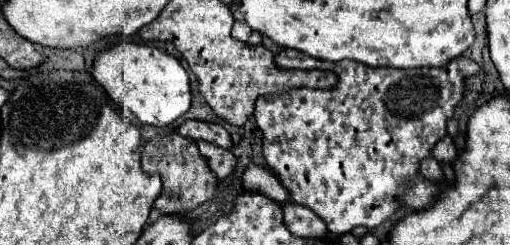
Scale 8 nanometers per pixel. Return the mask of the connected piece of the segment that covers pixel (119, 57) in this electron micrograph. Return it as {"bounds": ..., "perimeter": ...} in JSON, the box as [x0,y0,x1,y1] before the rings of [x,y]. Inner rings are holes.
{"bounds":[93,42,191,126],"perimeter":[[[123,42],[103,50],[95,58],[93,78],[117,104],[133,112],[143,124],[169,126],[191,108],[191,88],[185,68],[175,56],[153,46]]]}

